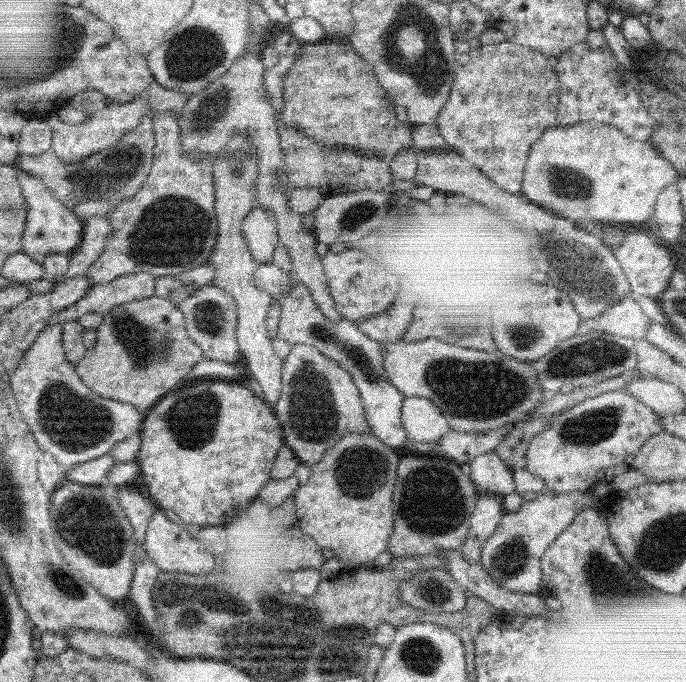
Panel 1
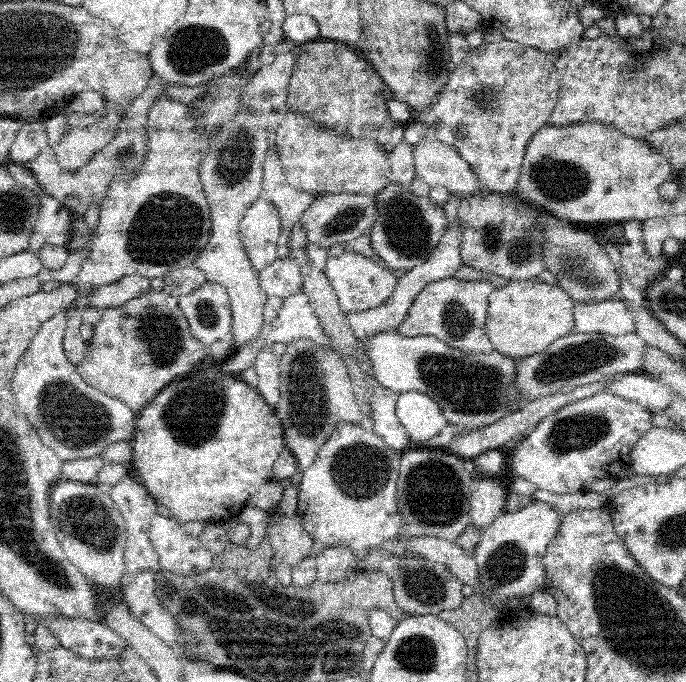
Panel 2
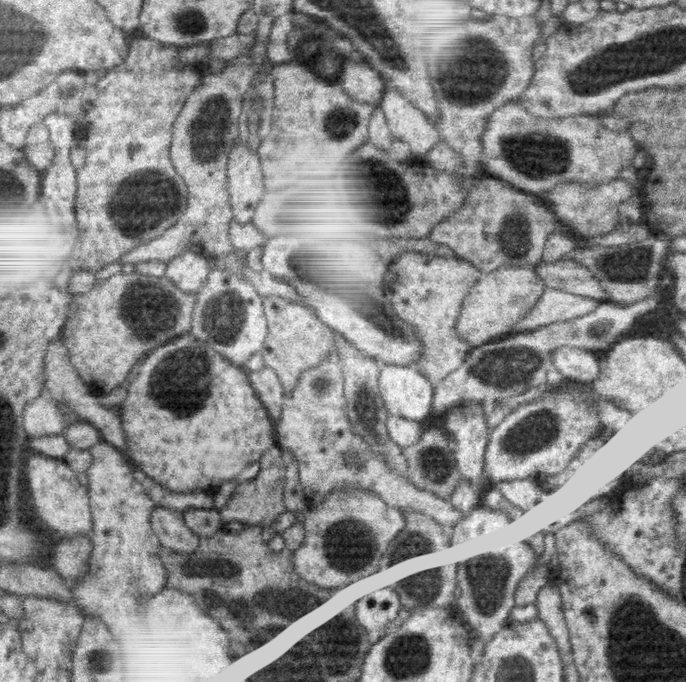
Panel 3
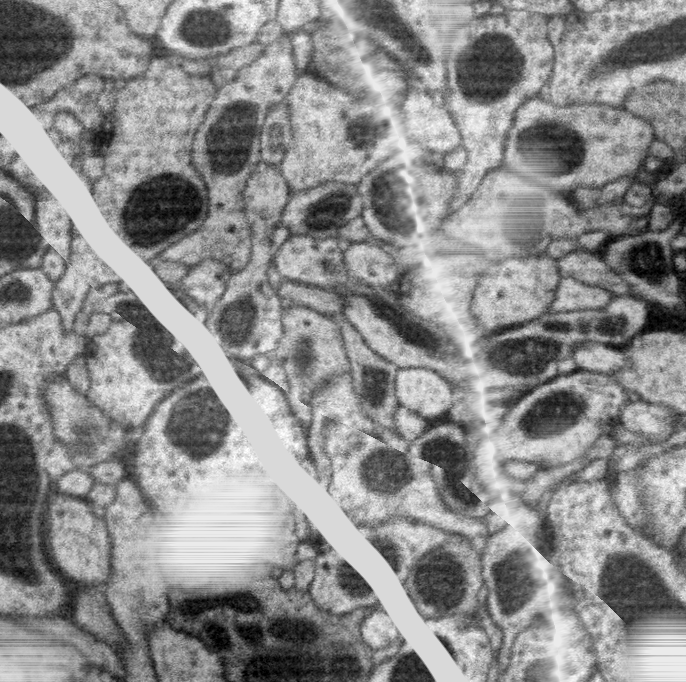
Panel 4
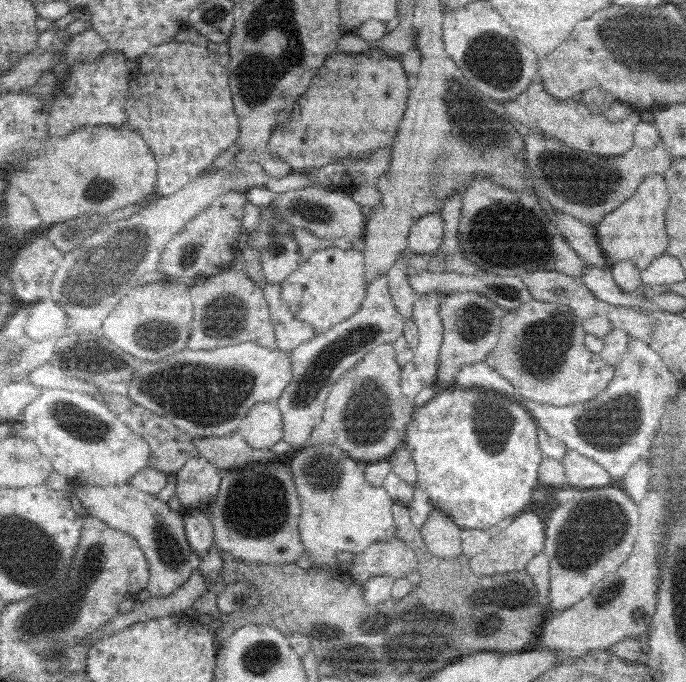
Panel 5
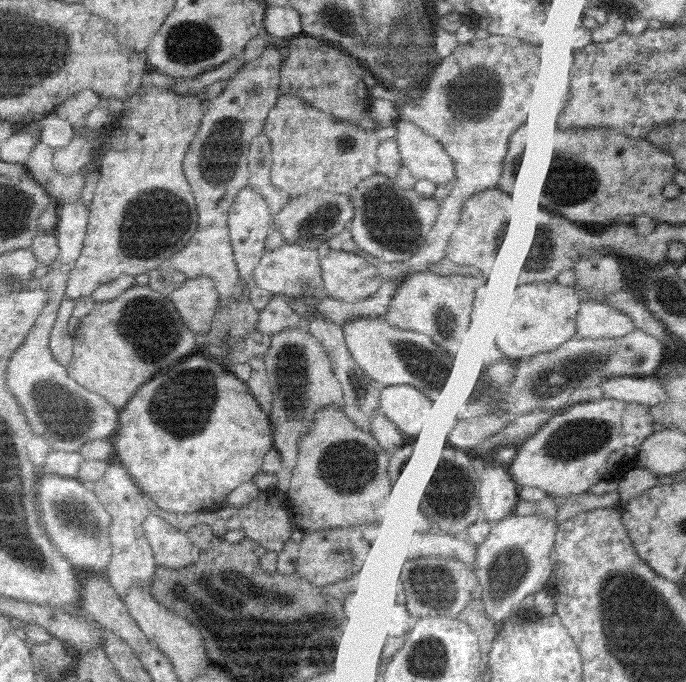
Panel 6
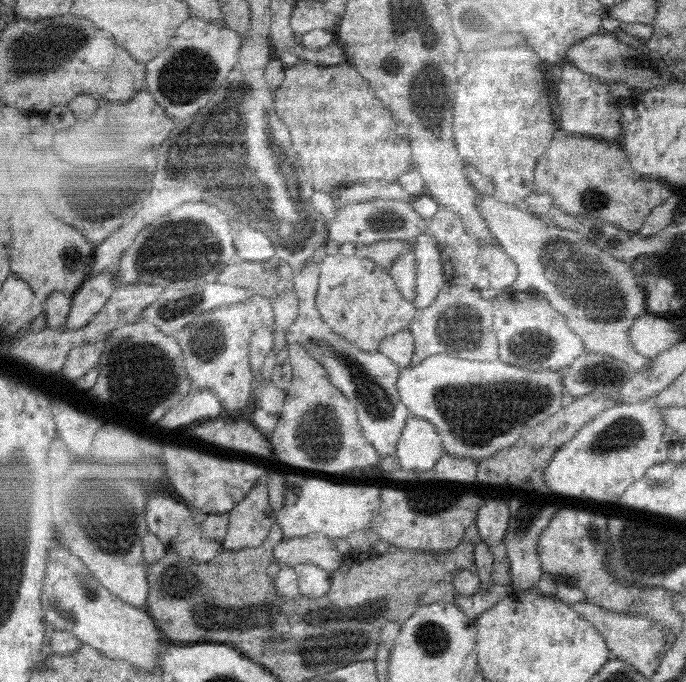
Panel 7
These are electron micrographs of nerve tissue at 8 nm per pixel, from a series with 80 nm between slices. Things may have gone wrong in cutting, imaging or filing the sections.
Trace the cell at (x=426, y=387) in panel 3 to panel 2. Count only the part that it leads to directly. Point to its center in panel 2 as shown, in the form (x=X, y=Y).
(x=423, y=420)

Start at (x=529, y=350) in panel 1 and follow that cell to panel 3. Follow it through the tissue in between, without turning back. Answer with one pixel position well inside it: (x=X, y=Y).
(x=500, y=299)

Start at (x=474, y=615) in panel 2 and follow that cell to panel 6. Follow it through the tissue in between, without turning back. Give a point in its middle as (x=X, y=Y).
(x=474, y=616)

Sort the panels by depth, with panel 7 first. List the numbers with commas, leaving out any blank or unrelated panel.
7, 5, 1, 2, 6, 4, 3

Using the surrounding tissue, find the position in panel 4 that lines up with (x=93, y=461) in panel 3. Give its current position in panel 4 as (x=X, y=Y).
(x=109, y=496)

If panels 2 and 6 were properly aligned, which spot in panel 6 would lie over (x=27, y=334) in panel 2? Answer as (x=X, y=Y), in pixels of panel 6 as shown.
(x=18, y=331)

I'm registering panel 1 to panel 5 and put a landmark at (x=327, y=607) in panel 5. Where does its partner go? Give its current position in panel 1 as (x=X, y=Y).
(x=358, y=607)

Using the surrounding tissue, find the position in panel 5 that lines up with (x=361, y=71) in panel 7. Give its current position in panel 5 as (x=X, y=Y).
(x=322, y=63)

